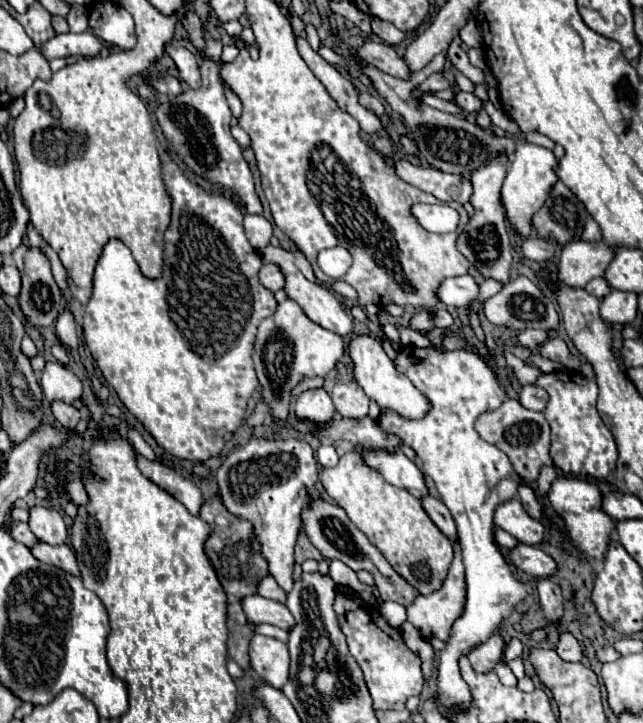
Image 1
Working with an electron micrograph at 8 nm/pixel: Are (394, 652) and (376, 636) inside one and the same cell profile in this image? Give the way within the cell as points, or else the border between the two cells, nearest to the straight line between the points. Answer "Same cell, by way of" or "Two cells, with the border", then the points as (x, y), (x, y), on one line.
Same cell, by way of (379, 650)

